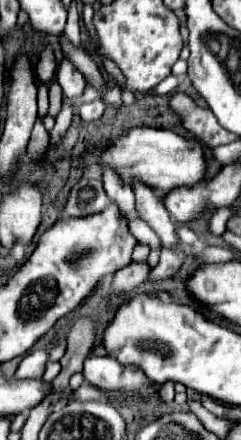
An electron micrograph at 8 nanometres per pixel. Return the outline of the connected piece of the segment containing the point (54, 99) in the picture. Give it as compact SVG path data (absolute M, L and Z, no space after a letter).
M52 79L52 81L50 81L50 91L48 91L48 99L50 99L48 115L56 117L56 113L60 111L60 105L62 105L62 91L60 91L60 85L56 83L56 79Z

